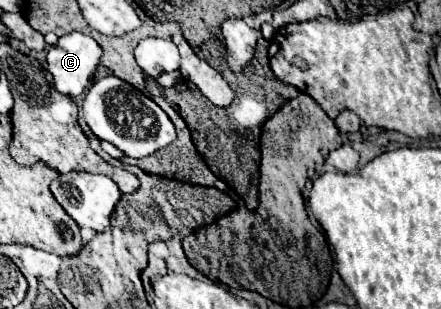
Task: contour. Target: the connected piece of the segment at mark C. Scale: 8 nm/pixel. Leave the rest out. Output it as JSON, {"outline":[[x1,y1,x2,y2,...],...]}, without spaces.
{"outline":[[72,32,72,34,66,34,62,38,58,38,58,42,54,46,50,46,48,50,48,56,46,56,46,70,52,74,54,78,54,88,64,94,64,96,70,96,70,98,76,98,80,94,84,94,88,90,88,86,92,84,92,78,94,78,94,72,98,68,98,62,100,62,100,56,102,56,102,48,98,46,98,42,82,32]]}

